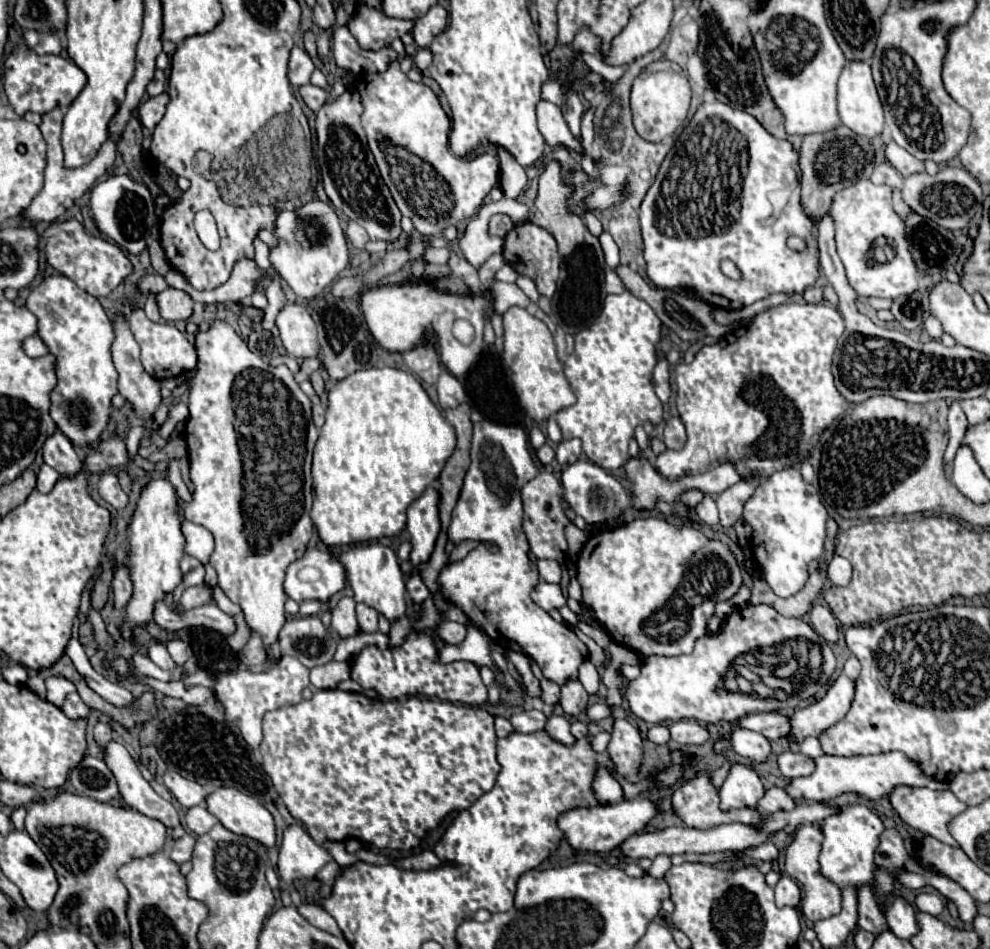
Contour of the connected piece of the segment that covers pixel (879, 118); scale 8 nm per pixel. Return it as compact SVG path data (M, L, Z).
M852 60L844 66L840 80L838 80L838 114L842 124L846 124L850 130L858 132L860 136L874 138L882 132L884 128L884 110L882 102L876 92L876 84L872 80L872 70L868 62L862 60Z

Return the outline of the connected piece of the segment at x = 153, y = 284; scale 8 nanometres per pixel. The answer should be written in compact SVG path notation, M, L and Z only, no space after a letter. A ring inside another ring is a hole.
M160 274L144 276L144 278L140 278L138 284L140 284L140 288L142 288L144 292L150 292L150 290L166 290L166 288L168 288L164 276L160 276Z

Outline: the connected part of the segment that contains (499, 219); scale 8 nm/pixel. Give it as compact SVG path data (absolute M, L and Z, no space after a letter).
M496 214L490 218L490 234L504 236L510 228L514 228L514 222L506 214Z

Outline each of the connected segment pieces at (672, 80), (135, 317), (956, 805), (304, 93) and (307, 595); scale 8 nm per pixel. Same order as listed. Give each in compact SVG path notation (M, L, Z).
M656 60L648 64L634 80L630 94L630 110L634 118L634 128L646 142L662 142L666 136L672 136L676 128L686 120L688 106L690 106L690 84L676 62Z
M142 308L132 310L129 325L136 342L140 344L142 364L144 364L146 372L150 372L152 376L156 376L156 378L166 378L166 376L172 378L172 376L178 376L178 374L194 368L194 364L196 364L194 344L190 344L176 326L170 326L166 322L150 322L150 320L146 320L146 314L142 312Z
M894 786L894 790L890 792L890 804L892 808L898 812L898 816L912 828L920 830L922 834L928 834L944 844L952 844L952 846L958 846L956 840L950 836L948 832L948 822L964 812L968 806L958 800L950 790L948 792L938 792L938 790L930 790L930 788L912 788L912 786Z
M312 84L302 86L302 88L300 88L300 96L302 96L302 100L306 102L306 106L308 106L310 110L314 110L314 112L318 112L318 108L322 108L322 104L324 104L326 98L328 98L326 90L322 90L322 88L318 88L318 86L312 86Z
M308 548L302 558L292 562L286 570L284 592L296 602L320 600L326 602L348 584L346 568L328 550Z

